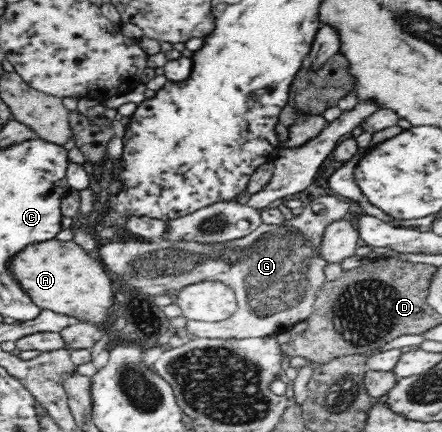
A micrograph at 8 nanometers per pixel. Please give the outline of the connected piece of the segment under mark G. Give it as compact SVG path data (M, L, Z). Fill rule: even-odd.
M337 196L319 197L311 201L299 217L282 224L263 224L238 240L221 243L201 243L187 240L144 241L132 238L128 241L109 242L98 246L97 256L104 268L117 277L122 291L136 291L145 297L159 297L169 291L177 291L186 285L201 281L219 281L228 285L236 295L237 309L225 321L217 323L187 320L184 335L203 339L251 339L287 333L297 322L311 319L316 293L324 289L326 277L323 268L327 263L318 257L317 250L324 231L333 221L344 219L353 212L353 204Z

